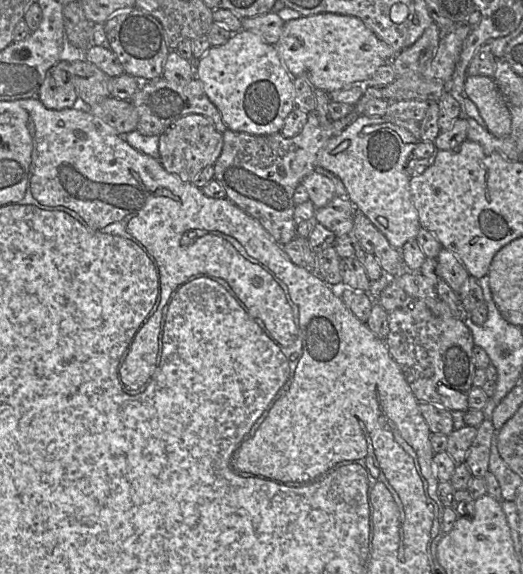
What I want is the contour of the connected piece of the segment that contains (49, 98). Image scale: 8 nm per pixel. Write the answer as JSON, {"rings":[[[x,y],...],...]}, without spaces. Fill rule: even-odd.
{"rings":[[[60,60],[46,73],[38,92],[38,99],[48,109],[72,108],[76,103],[78,96],[70,77],[69,65],[69,61]]]}

